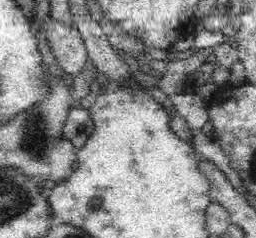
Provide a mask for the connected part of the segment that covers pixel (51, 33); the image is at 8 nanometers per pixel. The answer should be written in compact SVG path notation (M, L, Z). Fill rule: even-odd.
M53 19L43 23L44 35L59 66L74 77L86 70L85 65L90 58L80 32Z

